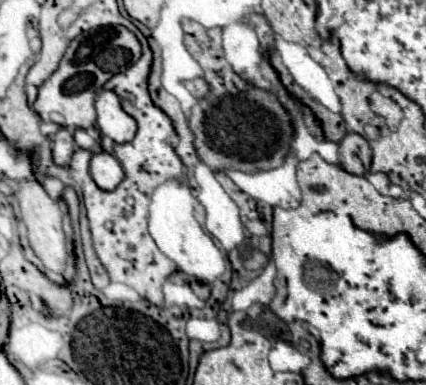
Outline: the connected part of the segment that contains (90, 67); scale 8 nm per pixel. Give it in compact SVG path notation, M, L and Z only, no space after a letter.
M124 25L100 27L100 29L92 29L88 33L78 35L70 43L68 51L64 53L58 69L40 87L38 99L34 103L36 113L42 117L42 121L54 121L70 129L74 127L86 129L94 125L96 123L96 109L94 109L96 93L102 91L104 83L114 73L120 73L126 67L134 65L140 57L142 57L142 45L138 37Z

